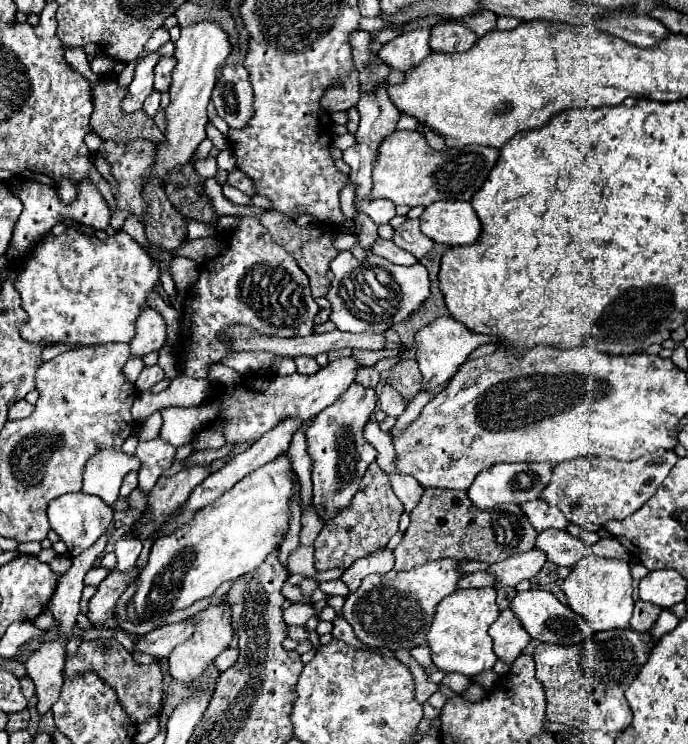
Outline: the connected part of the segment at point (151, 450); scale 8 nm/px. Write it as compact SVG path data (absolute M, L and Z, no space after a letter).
M156 437L154 441L140 443L136 447L134 457L142 461L142 469L138 471L138 487L144 493L150 493L152 485L156 485L162 471L166 471L172 465L174 453L176 453L176 447L164 443L160 437Z

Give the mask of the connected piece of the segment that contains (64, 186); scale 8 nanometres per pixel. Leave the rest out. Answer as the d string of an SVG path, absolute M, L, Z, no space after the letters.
M62 177L60 179L60 183L56 185L56 193L58 193L58 197L62 199L62 203L64 205L70 205L76 197L78 197L78 189L76 189L76 181L72 181L72 179L68 179L68 177Z

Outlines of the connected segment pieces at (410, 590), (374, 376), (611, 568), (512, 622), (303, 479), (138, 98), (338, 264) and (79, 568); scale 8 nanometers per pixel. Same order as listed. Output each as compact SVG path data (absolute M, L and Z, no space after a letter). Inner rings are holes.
M432 561L412 571L390 571L384 575L368 575L362 585L346 597L342 607L344 619L352 625L356 637L368 647L380 649L412 649L426 643L426 633L432 623L436 605L456 591L456 581L462 573L456 569L456 561Z
M360 367L360 369L358 369L356 383L364 385L364 387L372 387L372 389L376 389L378 381L380 381L380 373L378 373L374 367Z
M594 553L582 557L572 565L572 573L564 579L562 591L566 593L568 607L580 615L584 615L594 631L608 629L626 629L634 611L632 601L632 577L626 561L620 559L602 559Z
M510 609L502 611L500 617L490 625L490 637L494 641L494 653L506 665L512 665L530 643L530 635L524 631L520 621L512 615Z
M312 419L305 421L300 429L293 434L292 441L287 451L291 461L292 467L298 476L301 491L300 491L300 506L304 510L311 503L312 500L312 480L311 480L311 459L307 453L307 444L305 431Z
M154 51L140 59L140 63L134 69L134 81L128 87L128 95L122 101L122 109L126 113L134 113L136 109L142 109L144 99L154 91L154 67L160 59L160 53Z
M340 251L338 257L330 263L334 279L332 279L332 287L326 293L326 299L332 305L332 313L330 313L330 321L340 329L340 331L348 331L348 333L384 333L386 329L390 329L392 325L404 321L412 311L420 309L420 305L430 297L430 279L428 279L428 271L424 265L416 263L410 267L402 267L402 265L394 265L388 259L376 257L376 255L368 255L364 263L356 261L354 255L350 251ZM368 265L376 265L386 269L394 283L398 285L398 297L390 297L388 303L378 301L376 297L368 297L362 293L362 283L364 283L364 269Z
M106 533L84 553L80 553L74 561L68 573L62 575L60 583L56 585L56 591L48 603L48 609L54 613L54 619L62 621L64 631L72 629L72 623L76 623L76 615L80 613L80 595L84 587L84 575L88 569L92 569L96 557L104 551L106 547Z

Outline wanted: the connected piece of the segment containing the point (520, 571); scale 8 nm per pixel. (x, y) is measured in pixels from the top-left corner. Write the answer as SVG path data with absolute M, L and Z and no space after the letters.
M532 549L528 553L510 557L508 561L494 563L488 567L488 573L496 577L496 589L500 587L516 587L524 579L532 579L538 575L542 565L546 563L546 555L538 549Z

